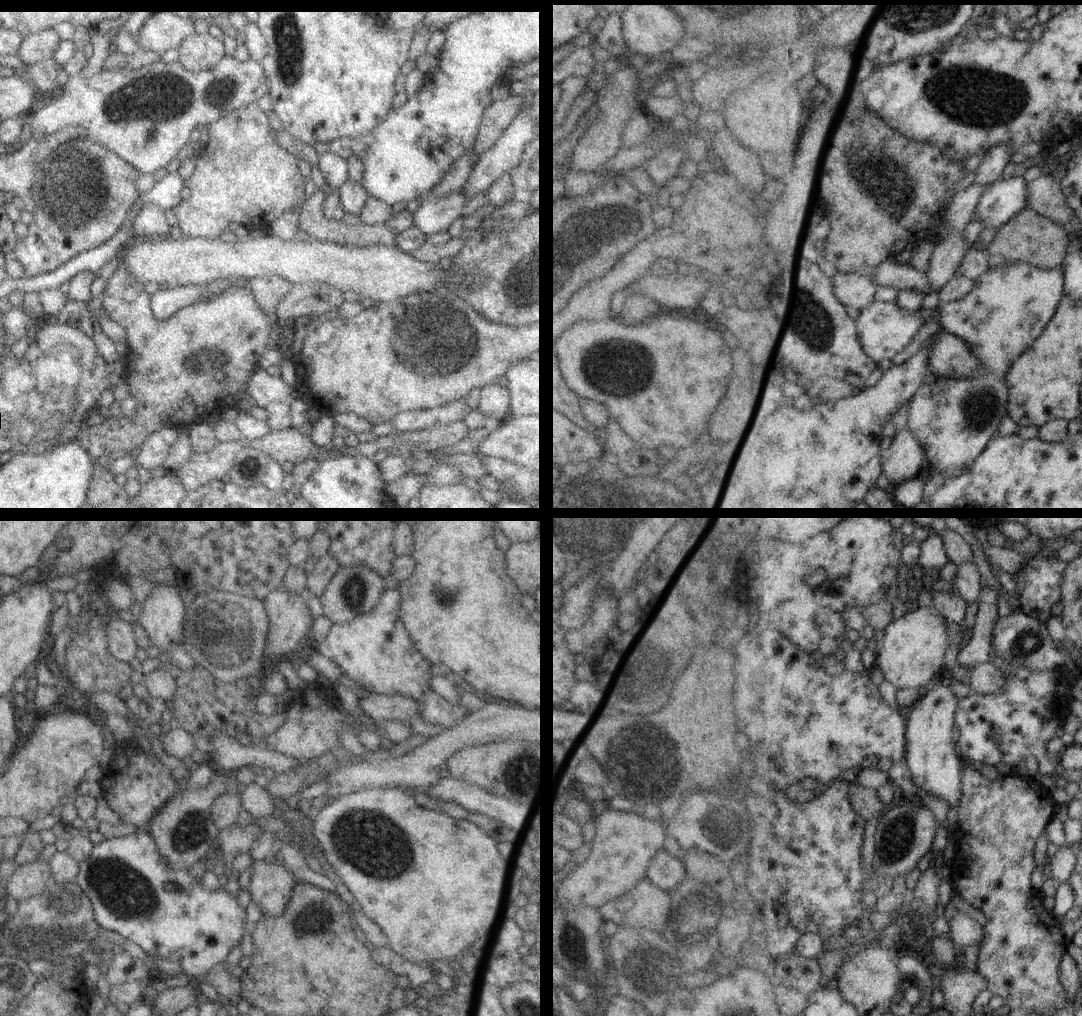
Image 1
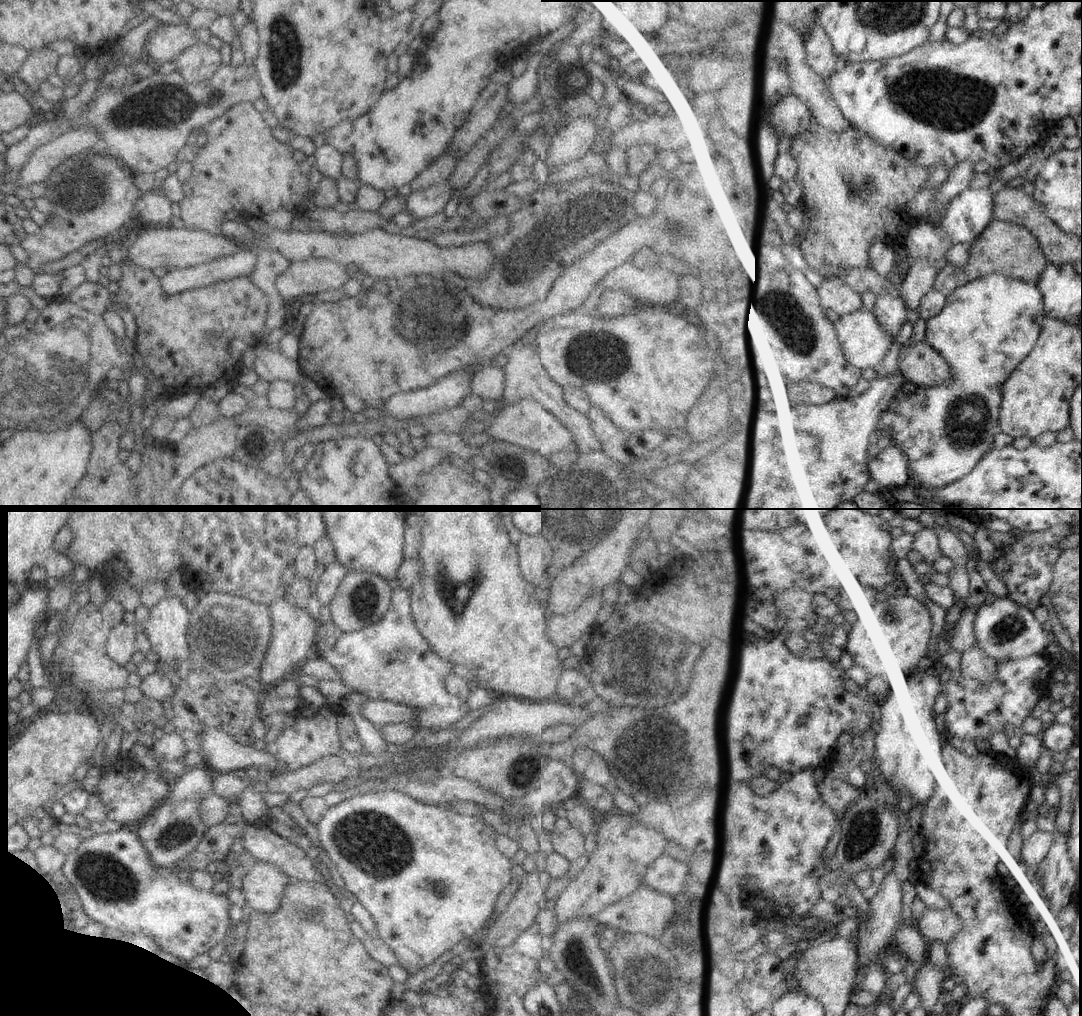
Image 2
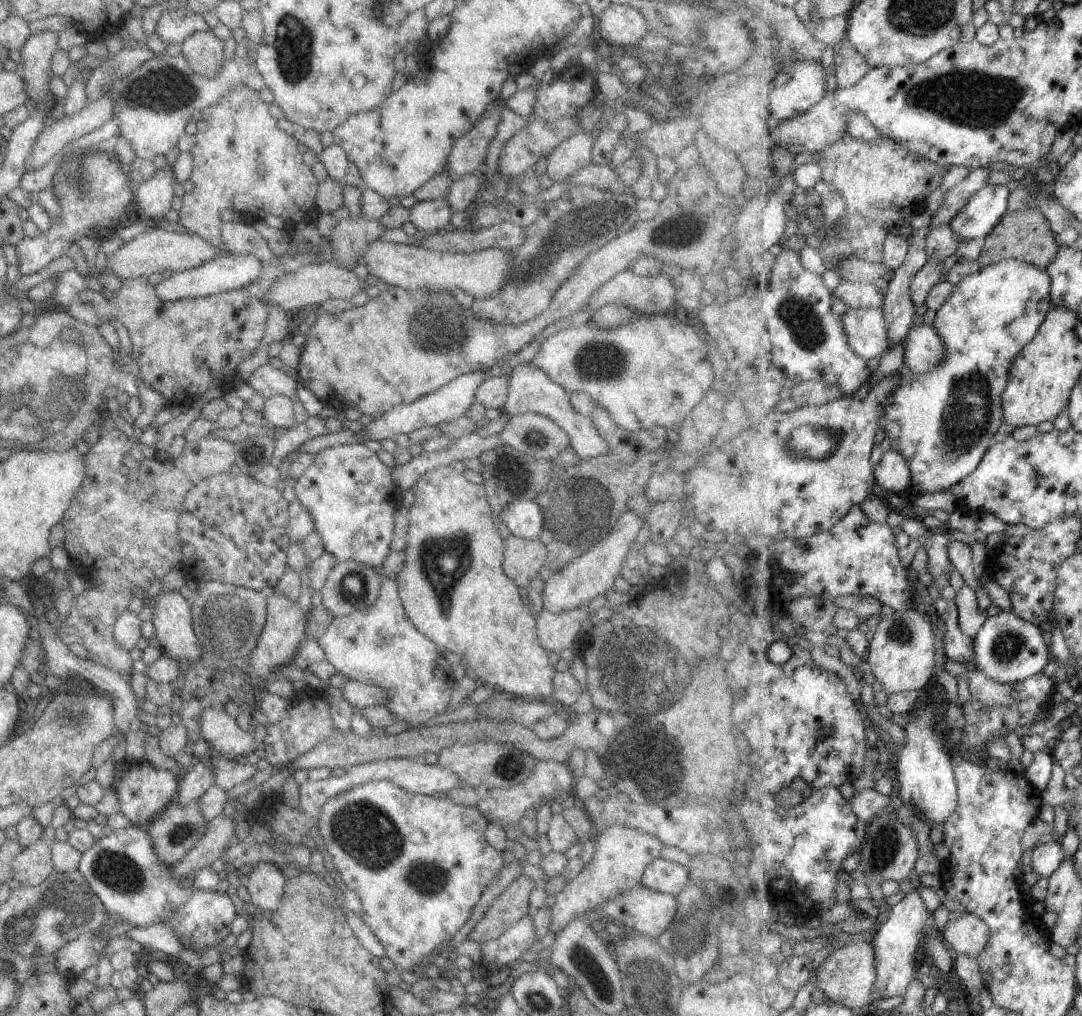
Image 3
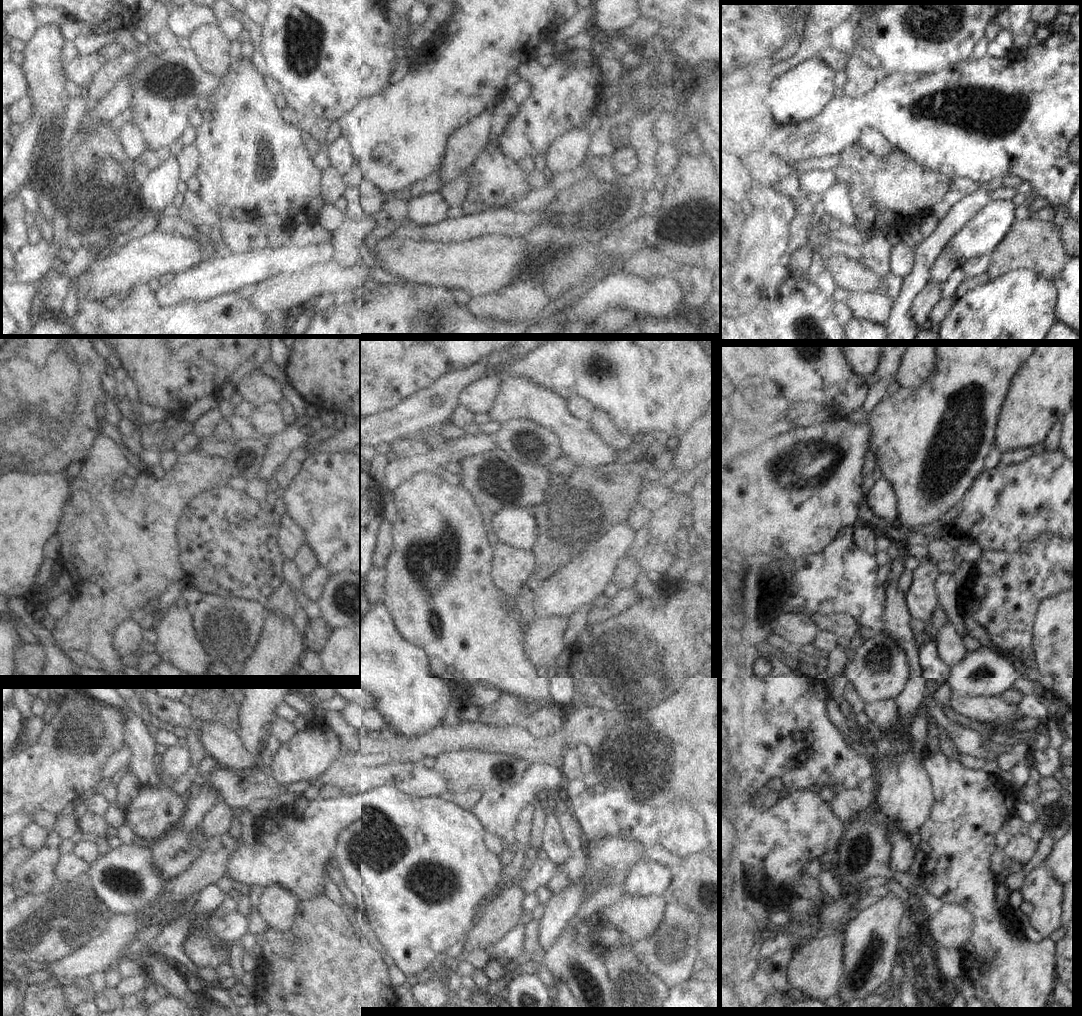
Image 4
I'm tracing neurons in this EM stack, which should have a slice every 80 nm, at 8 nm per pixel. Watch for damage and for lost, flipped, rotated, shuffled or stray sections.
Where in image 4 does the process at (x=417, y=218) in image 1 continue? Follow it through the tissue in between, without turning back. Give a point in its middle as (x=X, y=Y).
(x=429, y=209)

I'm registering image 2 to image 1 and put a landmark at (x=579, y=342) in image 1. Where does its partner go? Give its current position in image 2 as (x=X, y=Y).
(x=558, y=330)

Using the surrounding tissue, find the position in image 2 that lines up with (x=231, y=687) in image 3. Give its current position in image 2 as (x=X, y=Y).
(x=231, y=704)

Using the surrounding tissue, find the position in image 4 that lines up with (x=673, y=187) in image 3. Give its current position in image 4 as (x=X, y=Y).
(x=675, y=175)

